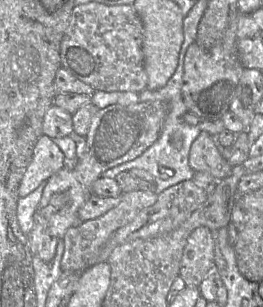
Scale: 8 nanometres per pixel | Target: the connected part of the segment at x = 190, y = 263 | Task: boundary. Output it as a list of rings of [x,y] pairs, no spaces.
[[[204,226],[194,229],[187,238],[180,261],[179,276],[185,281],[186,286],[199,287],[203,279],[215,270],[214,257],[213,231]]]

